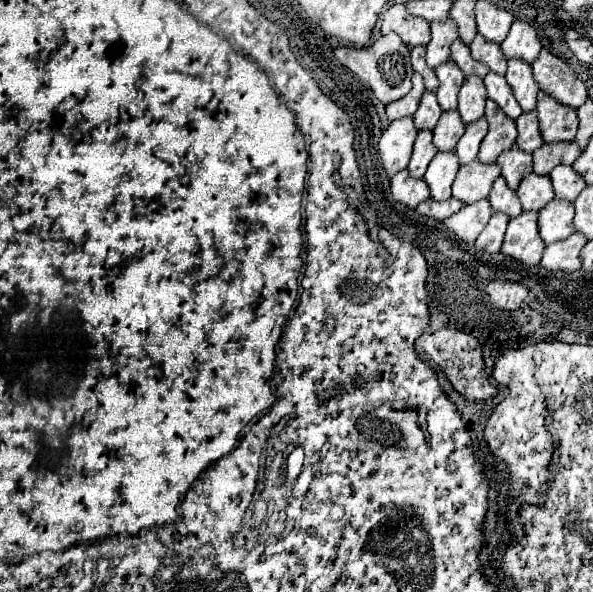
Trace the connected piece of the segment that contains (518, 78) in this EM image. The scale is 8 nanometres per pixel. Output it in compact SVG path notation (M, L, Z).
M508 60L506 82L510 84L510 88L524 112L536 110L536 94L540 92L540 88L532 78L530 64L526 64L522 60Z

